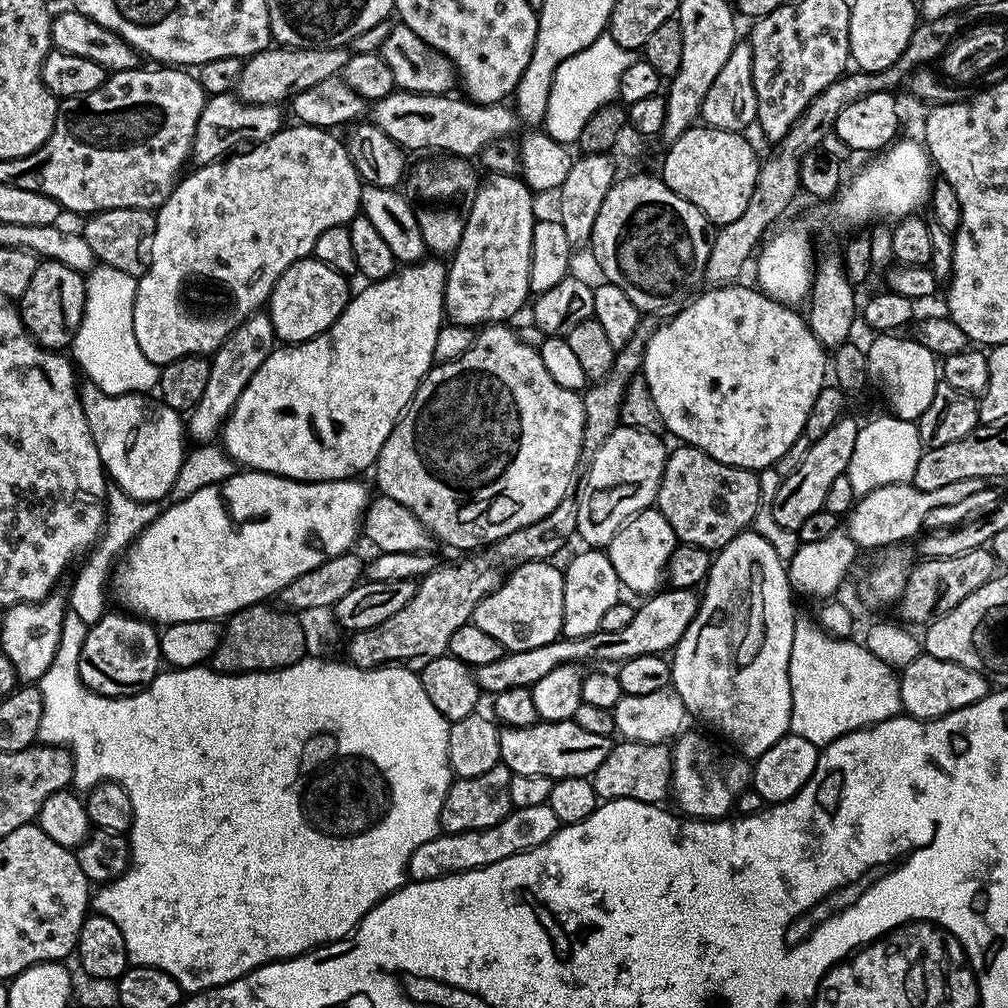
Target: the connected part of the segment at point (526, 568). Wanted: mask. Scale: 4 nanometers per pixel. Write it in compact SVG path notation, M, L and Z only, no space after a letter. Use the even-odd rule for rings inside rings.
M531 560L522 566L518 566L516 571L511 573L511 575L505 579L503 584L496 587L493 592L489 592L487 596L483 596L483 598L478 602L478 606L474 606L471 623L476 624L478 626L478 630L486 630L486 634L490 634L490 638L498 638L501 649L507 650L508 652L534 650L538 646L546 646L550 642L561 639L564 631L564 615L562 614L562 606L564 605L564 568L560 566L555 568L554 565L555 563L546 560Z

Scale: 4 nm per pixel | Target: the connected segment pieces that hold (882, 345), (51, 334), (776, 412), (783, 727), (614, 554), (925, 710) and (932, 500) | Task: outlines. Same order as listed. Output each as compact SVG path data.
M880 334L872 345L867 345L868 375L871 383L880 387L891 415L916 422L922 414L926 414L926 406L930 406L934 399L938 383L938 357L915 338L908 337L907 340L900 335L904 334Z
M41 259L37 263L34 278L30 278L30 286L26 286L26 294L19 298L18 311L20 321L41 348L64 350L71 345L84 313L84 281L81 273L70 270L70 266L62 266L57 260Z
M737 282L723 284L720 288L708 288L689 299L679 311L672 314L677 316L669 315L669 320L657 327L646 346L642 375L646 386L650 386L650 398L654 398L658 414L662 414L665 429L669 433L672 431L680 439L677 441L681 445L702 450L710 454L710 458L718 458L718 462L726 462L730 466L761 470L760 468L771 469L776 460L782 458L782 454L786 454L786 450L790 450L790 446L794 446L794 442L804 435L806 418L810 418L810 406L814 406L814 398L818 398L818 394L826 386L826 349L818 342L818 338L814 338L814 334L808 329L807 319L801 313L799 316L795 307L779 304L760 291L759 287L751 287L747 288L744 282Z
M756 530L738 534L713 555L712 569L702 588L700 609L670 656L671 687L680 695L689 713L728 736L727 743L741 756L755 758L766 754L774 742L789 735L792 726L788 667L798 627L792 596L794 589L788 579L785 561L780 561L775 546L766 537L759 536Z
M653 506L644 508L637 516L631 516L618 530L618 534L614 534L606 551L610 566L614 566L614 574L618 574L621 585L627 591L629 588L632 592L652 594L661 587L665 579L668 559L671 558L677 543L674 530L670 530L670 522L666 522L660 509Z
M927 654L914 658L910 666L902 669L899 677L901 709L915 720L937 720L940 716L978 702L990 691L990 682L981 672L966 670L966 666L958 666Z
M966 478L930 491L918 490L911 482L876 487L857 499L846 518L846 531L859 549L893 547L905 543L908 538L915 539L923 531L926 515L932 509L957 504L985 488L986 482L982 478Z

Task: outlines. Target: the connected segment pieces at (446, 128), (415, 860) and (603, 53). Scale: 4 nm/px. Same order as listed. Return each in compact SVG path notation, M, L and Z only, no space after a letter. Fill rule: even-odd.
M394 90L371 105L370 120L382 134L405 150L437 148L437 153L461 158L479 157L486 142L515 133L518 117L507 103L474 104L467 98L455 100L454 97L452 94L427 96L421 92Z
M548 804L513 808L505 820L498 822L498 826L490 826L486 830L449 832L430 838L430 842L422 842L422 846L418 846L414 854L410 854L407 875L412 880L433 880L455 872L469 872L475 868L490 866L516 852L525 852L528 848L545 844L559 827L561 822L554 818L554 810L550 810Z
M601 34L593 44L586 46L586 50L562 61L554 74L543 131L562 145L575 145L582 134L582 126L586 126L586 122L594 118L599 108L617 99L622 70L626 70L633 59L633 53L629 49L620 48L612 36Z

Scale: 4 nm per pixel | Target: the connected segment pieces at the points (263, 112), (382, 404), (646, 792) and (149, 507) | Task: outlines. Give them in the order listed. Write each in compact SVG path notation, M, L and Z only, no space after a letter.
M235 94L208 96L198 118L191 159L196 160L197 165L214 164L235 153L241 146L261 144L285 127L286 120L279 110L281 109L275 104L247 104Z
M425 258L418 264L401 267L391 276L381 280L365 283L360 293L353 295L342 314L322 334L312 340L303 340L300 344L277 346L272 353L258 366L258 370L246 382L242 394L238 394L238 402L234 410L228 415L222 429L222 447L237 465L253 472L268 472L271 476L284 476L287 480L350 480L359 477L373 467L394 426L400 421L400 415L408 409L408 403L414 398L418 386L434 366L434 342L438 342L438 334L446 320L444 310L444 277L446 268L439 259Z
M621 739L613 743L610 754L606 754L606 762L598 766L590 779L601 801L630 798L647 804L660 804L672 787L673 763L674 752L667 743L647 744Z
M107 483L105 485L105 520L97 543L87 553L87 560L81 566L75 576L70 590L66 596L66 602L71 612L81 618L84 624L94 625L101 619L106 611L104 602L109 580L111 579L115 562L127 551L132 543L135 543L144 528L160 516L161 505L157 501L140 501L130 498L117 484Z

